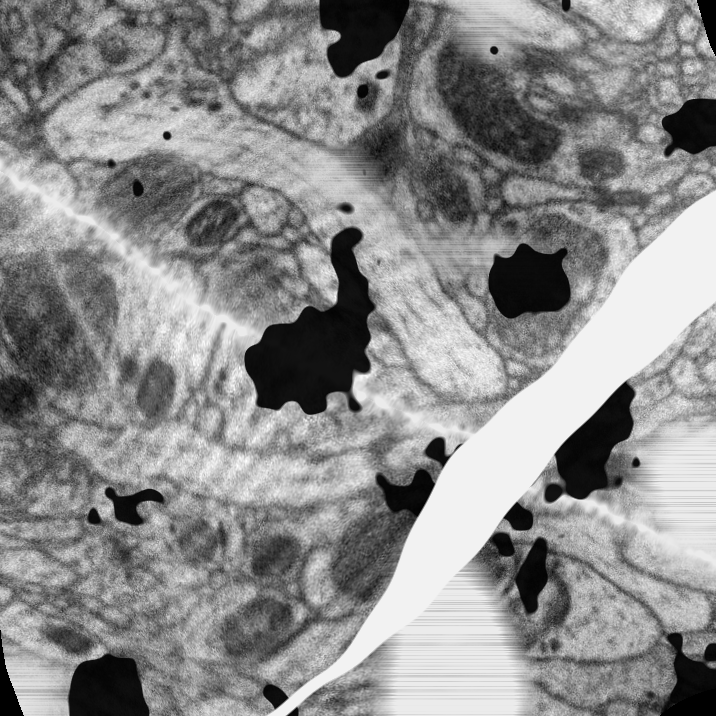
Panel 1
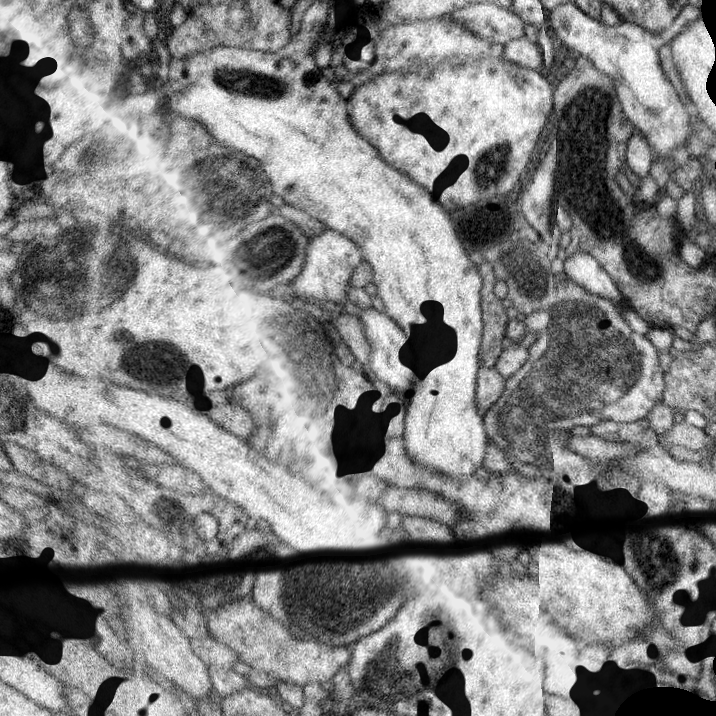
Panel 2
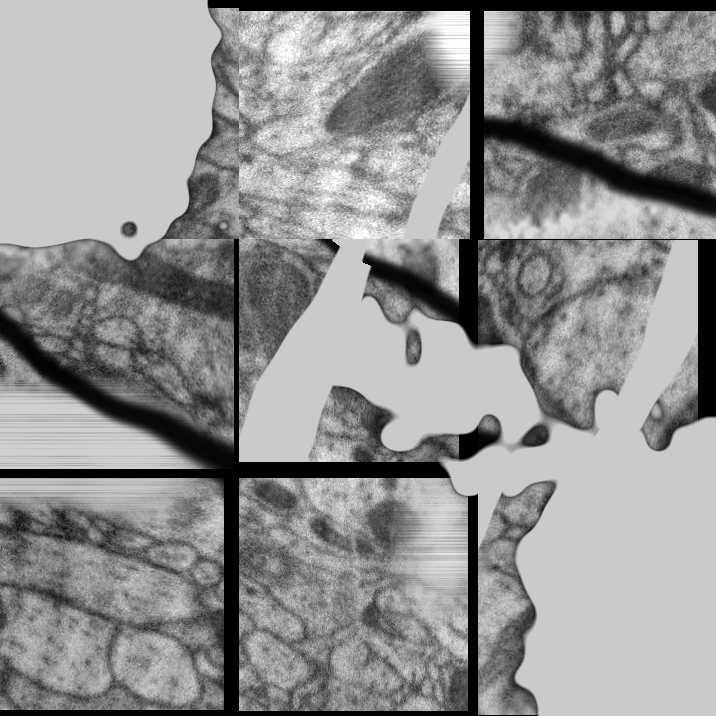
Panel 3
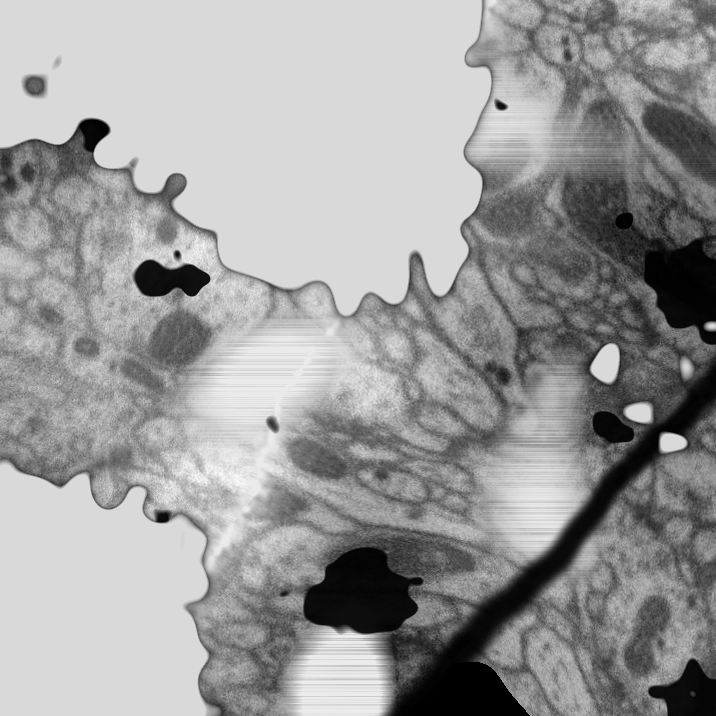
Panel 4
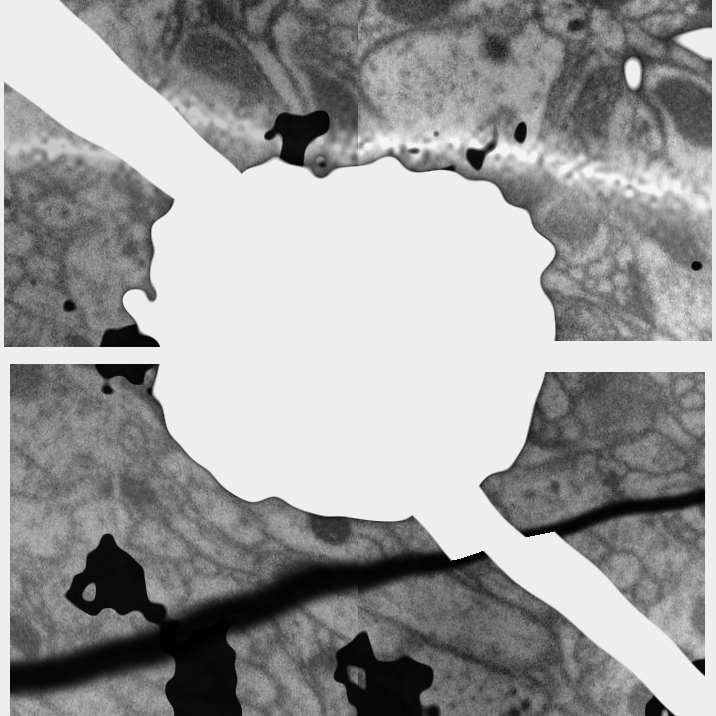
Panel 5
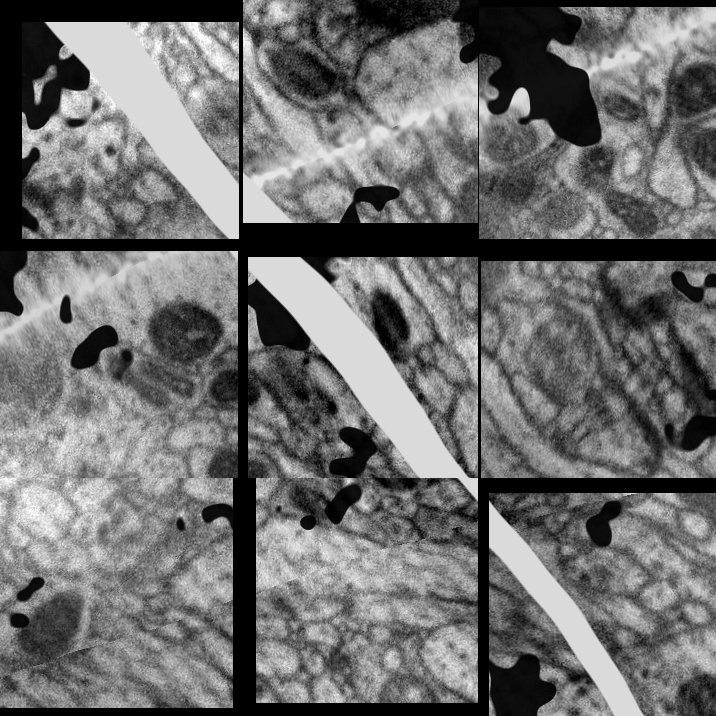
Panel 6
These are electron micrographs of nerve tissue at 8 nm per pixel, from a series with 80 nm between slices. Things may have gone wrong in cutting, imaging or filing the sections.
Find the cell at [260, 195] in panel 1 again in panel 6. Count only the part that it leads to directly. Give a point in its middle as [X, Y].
[373, 301]

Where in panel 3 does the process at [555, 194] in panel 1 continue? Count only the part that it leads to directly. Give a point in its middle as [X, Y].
[116, 331]

